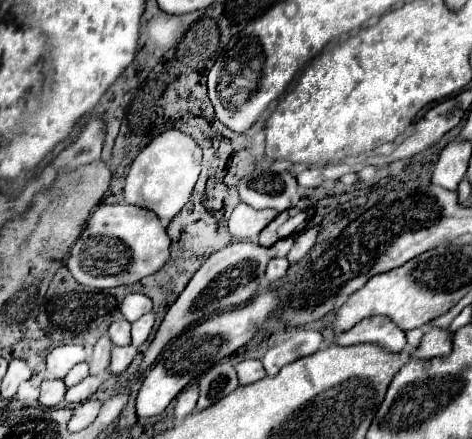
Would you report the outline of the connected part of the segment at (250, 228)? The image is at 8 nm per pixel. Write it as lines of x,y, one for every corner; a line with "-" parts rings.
239,203
229,217
229,233
237,239
257,241
257,235
275,219
277,211
263,209
257,211
247,203

